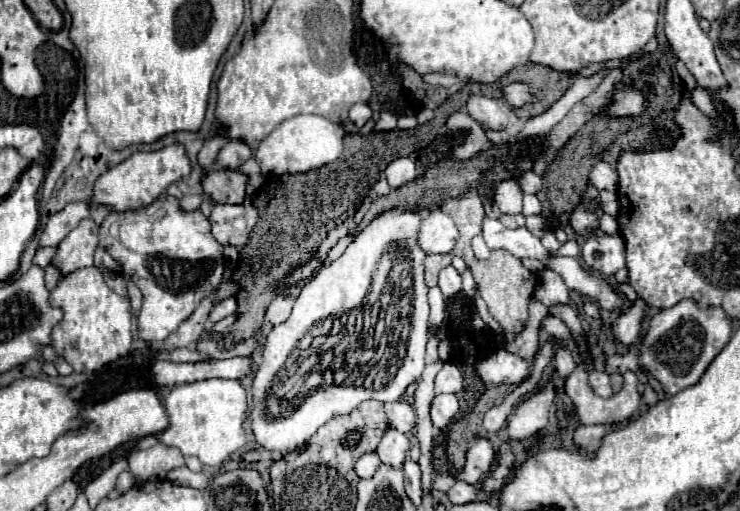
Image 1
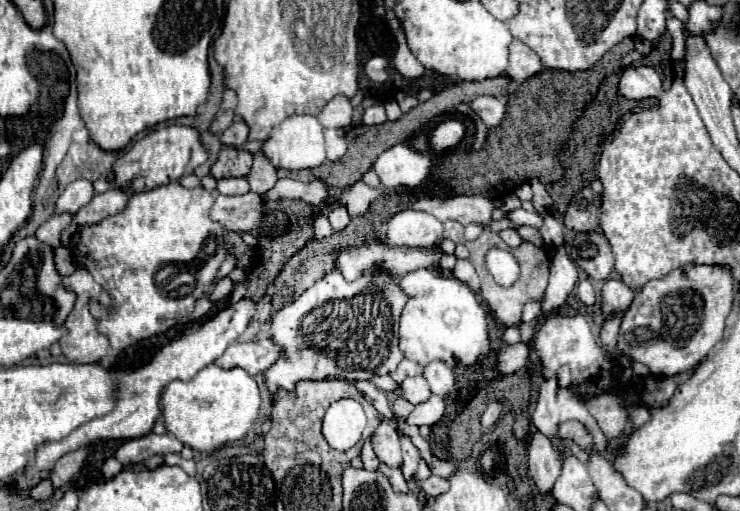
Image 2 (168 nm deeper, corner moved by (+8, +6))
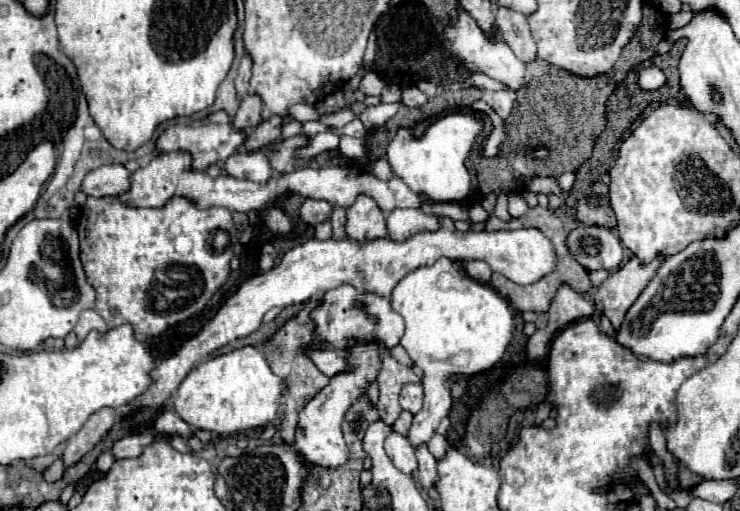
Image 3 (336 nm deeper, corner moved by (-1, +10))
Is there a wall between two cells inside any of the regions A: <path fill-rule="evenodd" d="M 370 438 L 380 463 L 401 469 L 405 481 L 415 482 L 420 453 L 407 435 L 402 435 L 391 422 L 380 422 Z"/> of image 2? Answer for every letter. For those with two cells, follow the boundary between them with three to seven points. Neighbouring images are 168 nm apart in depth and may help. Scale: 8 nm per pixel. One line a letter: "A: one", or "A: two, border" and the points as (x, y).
A: two, border (401, 434), (399, 436), (401, 448), (400, 468)

